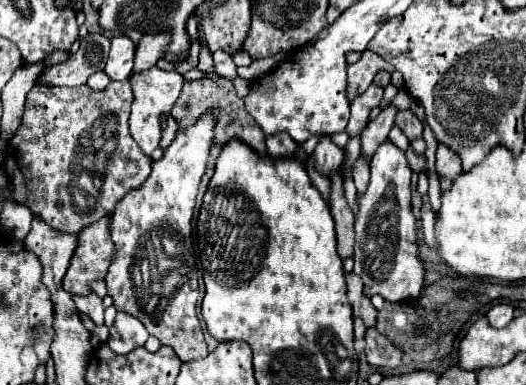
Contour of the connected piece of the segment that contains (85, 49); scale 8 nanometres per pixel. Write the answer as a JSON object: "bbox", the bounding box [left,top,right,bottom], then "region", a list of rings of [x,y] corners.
{"bbox":[40,33,110,85],"region":[[[90,33],[68,61],[44,69],[40,81],[50,85],[84,85],[92,73],[104,69],[108,51],[110,39],[102,33]]]}

